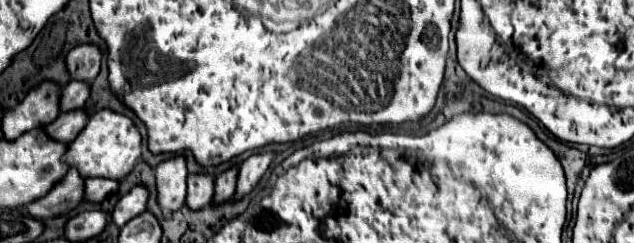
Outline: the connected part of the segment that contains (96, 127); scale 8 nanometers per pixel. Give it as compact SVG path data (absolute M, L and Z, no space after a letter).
M103 108L89 118L83 132L71 142L67 164L75 166L83 178L99 176L99 178L123 180L135 168L135 162L141 158L141 142L143 138L129 116Z

